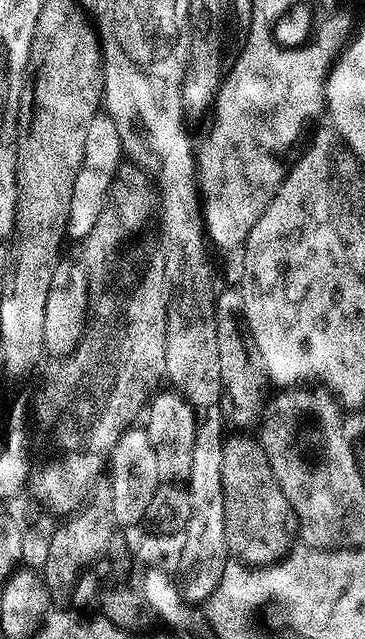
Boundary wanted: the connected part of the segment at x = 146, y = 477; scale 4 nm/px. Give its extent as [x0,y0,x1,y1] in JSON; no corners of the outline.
[107,425,163,529]

